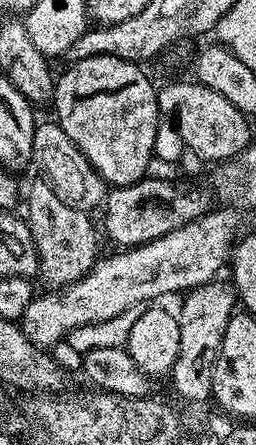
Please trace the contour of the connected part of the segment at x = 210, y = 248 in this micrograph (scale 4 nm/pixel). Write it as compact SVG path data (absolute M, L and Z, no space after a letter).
M214 207L203 217L187 225L176 227L148 243L114 251L111 257L103 256L79 281L57 291L39 292L28 303L20 322L24 335L33 345L51 347L62 341L73 329L85 325L102 325L113 317L129 311L133 305L154 303L165 293L185 294L197 285L215 280L227 268L239 236L239 210L231 207Z

